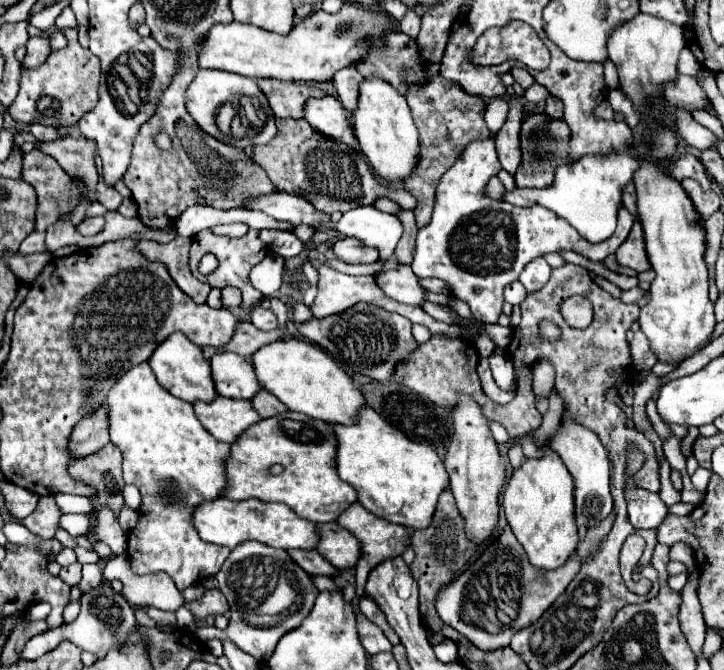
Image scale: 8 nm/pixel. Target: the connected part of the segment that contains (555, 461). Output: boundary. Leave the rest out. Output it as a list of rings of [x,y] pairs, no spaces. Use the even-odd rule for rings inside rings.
[[[544,448],[542,458],[526,458],[512,470],[502,494],[502,506],[506,520],[518,542],[528,552],[532,566],[540,570],[558,568],[576,550],[578,534],[574,522],[574,482],[552,448]]]

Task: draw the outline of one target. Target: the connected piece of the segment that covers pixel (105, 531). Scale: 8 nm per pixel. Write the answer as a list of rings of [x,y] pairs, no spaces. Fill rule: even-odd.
[[[106,508],[98,514],[96,536],[106,542],[114,554],[124,554],[127,551],[128,534],[120,528],[118,520]]]

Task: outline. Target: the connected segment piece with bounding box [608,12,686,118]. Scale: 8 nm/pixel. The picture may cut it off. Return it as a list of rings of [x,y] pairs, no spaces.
[[[636,14],[632,20],[620,24],[608,38],[608,56],[618,68],[620,86],[634,106],[646,116],[646,98],[658,98],[660,86],[676,78],[676,62],[680,50],[686,46],[682,26],[662,20],[652,14]]]

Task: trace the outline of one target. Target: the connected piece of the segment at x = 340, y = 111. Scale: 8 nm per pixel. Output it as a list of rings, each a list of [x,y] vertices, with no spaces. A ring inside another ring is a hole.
[[[334,96],[308,98],[304,104],[304,120],[308,120],[312,128],[332,140],[340,140],[352,144],[352,148],[358,148],[358,140],[350,126],[350,116],[344,114],[346,112],[342,104]]]

